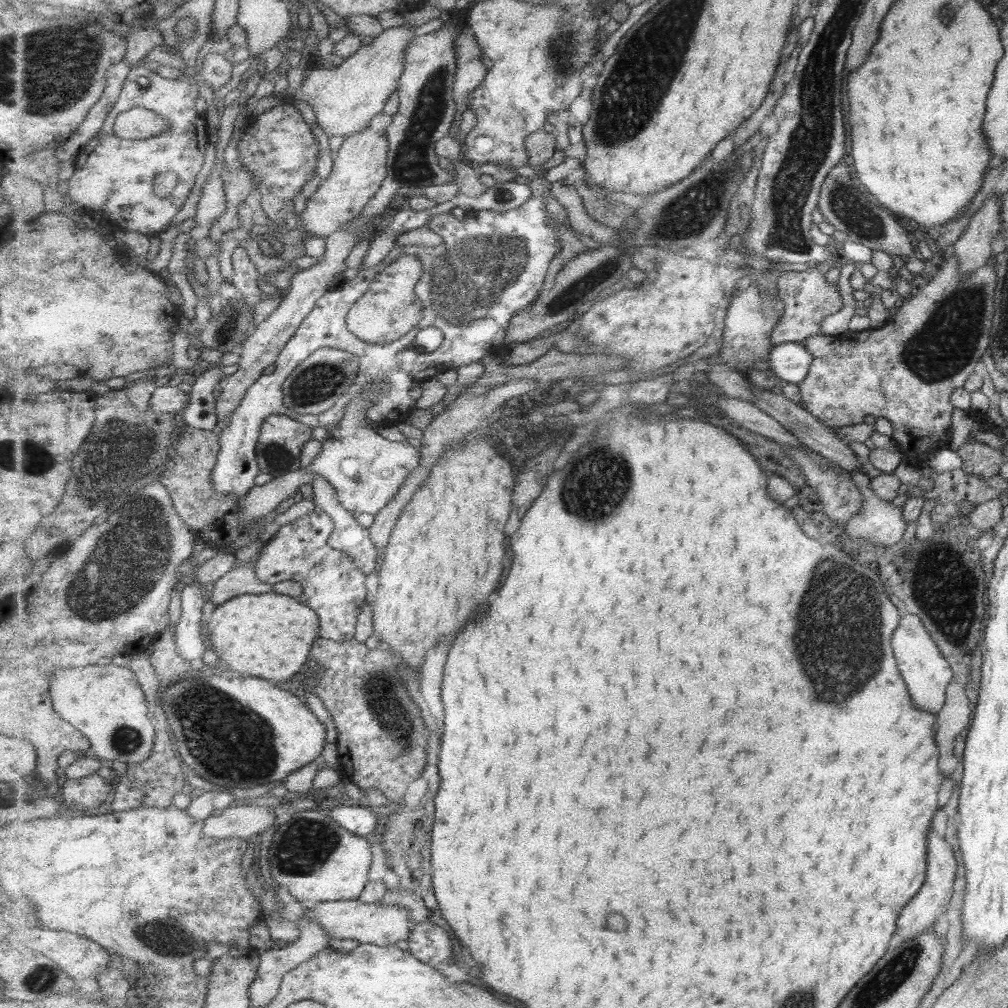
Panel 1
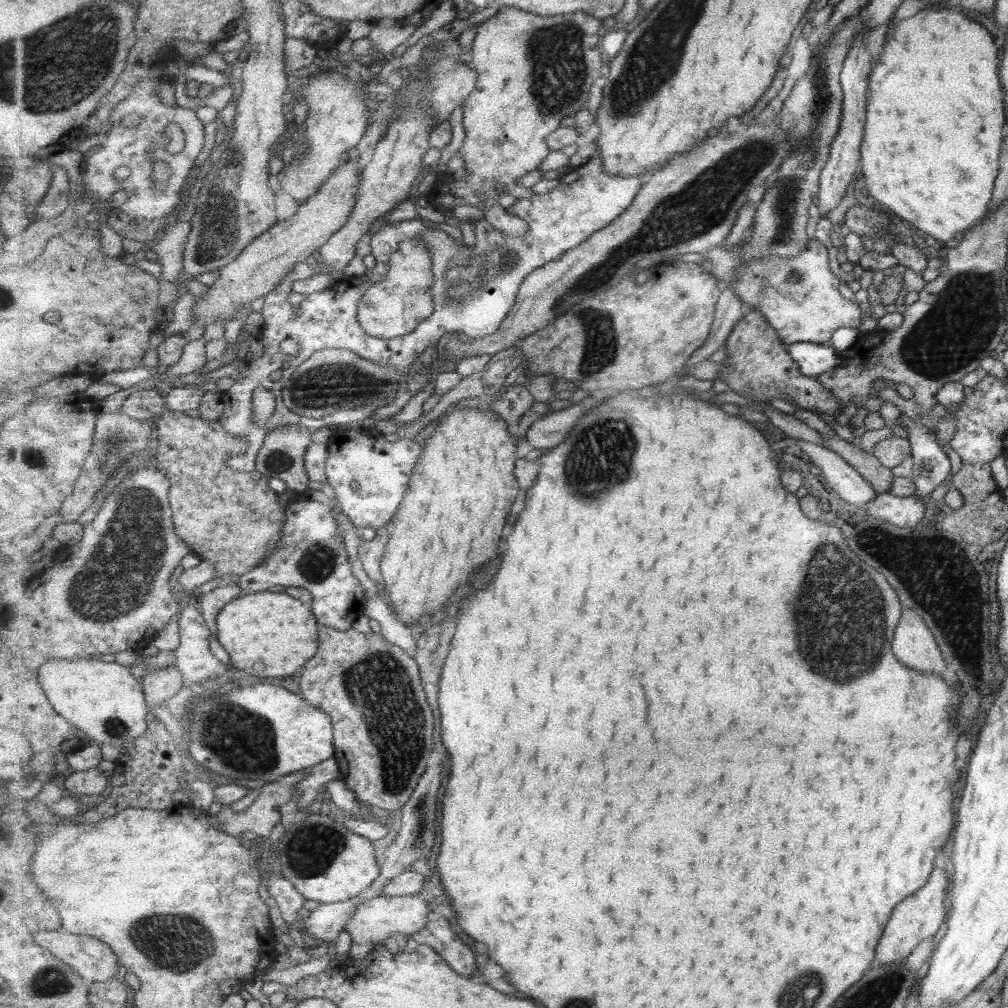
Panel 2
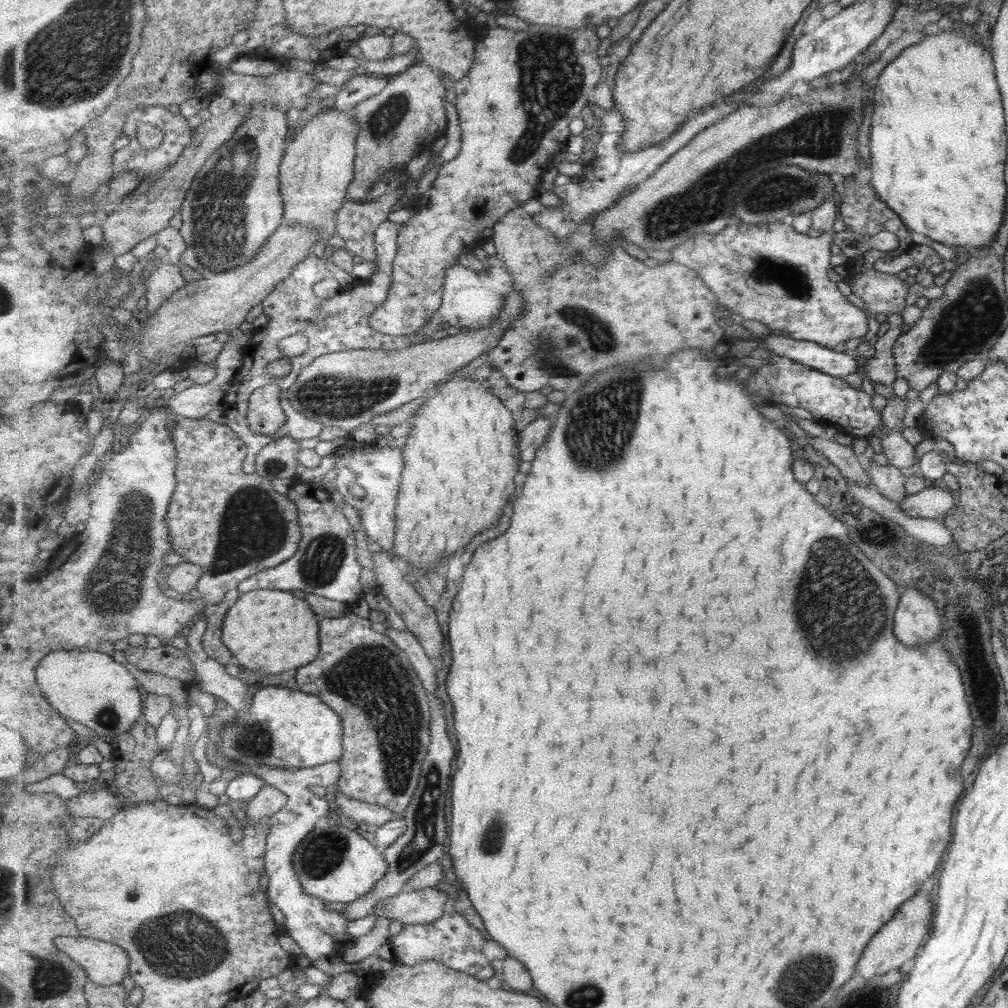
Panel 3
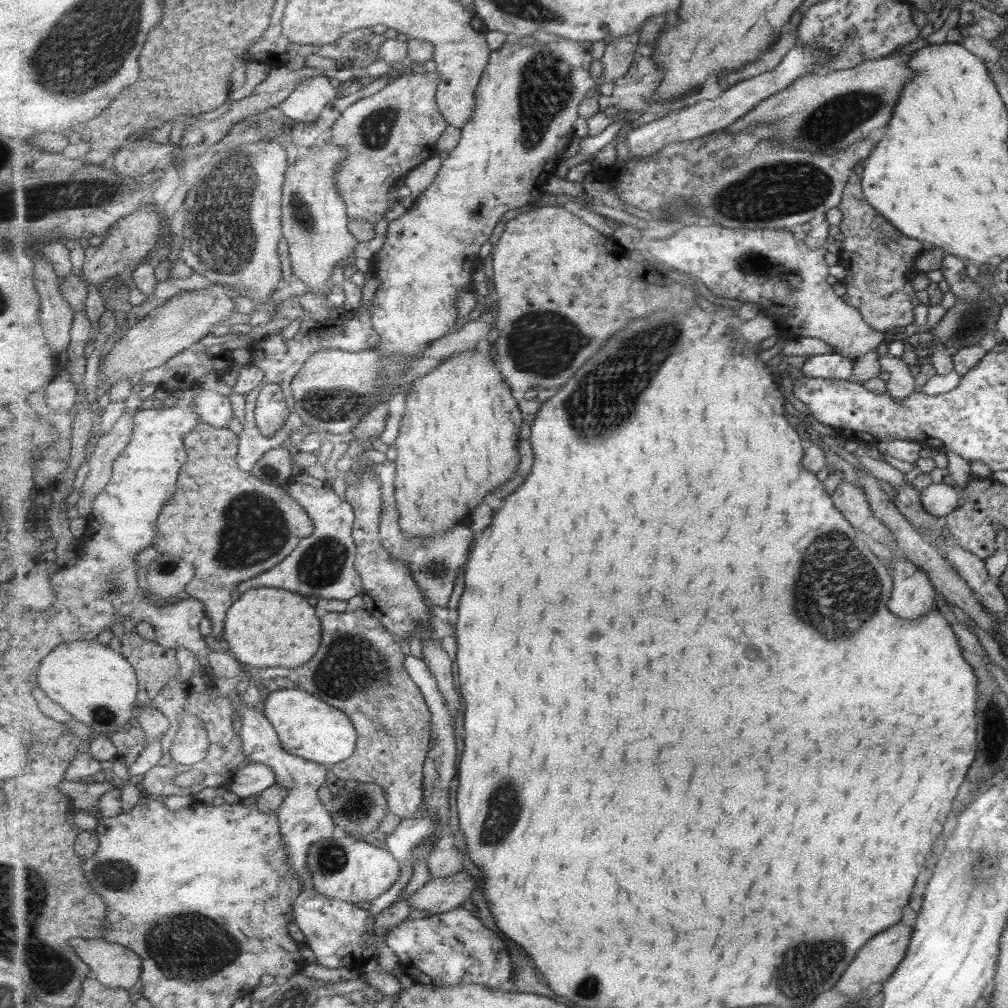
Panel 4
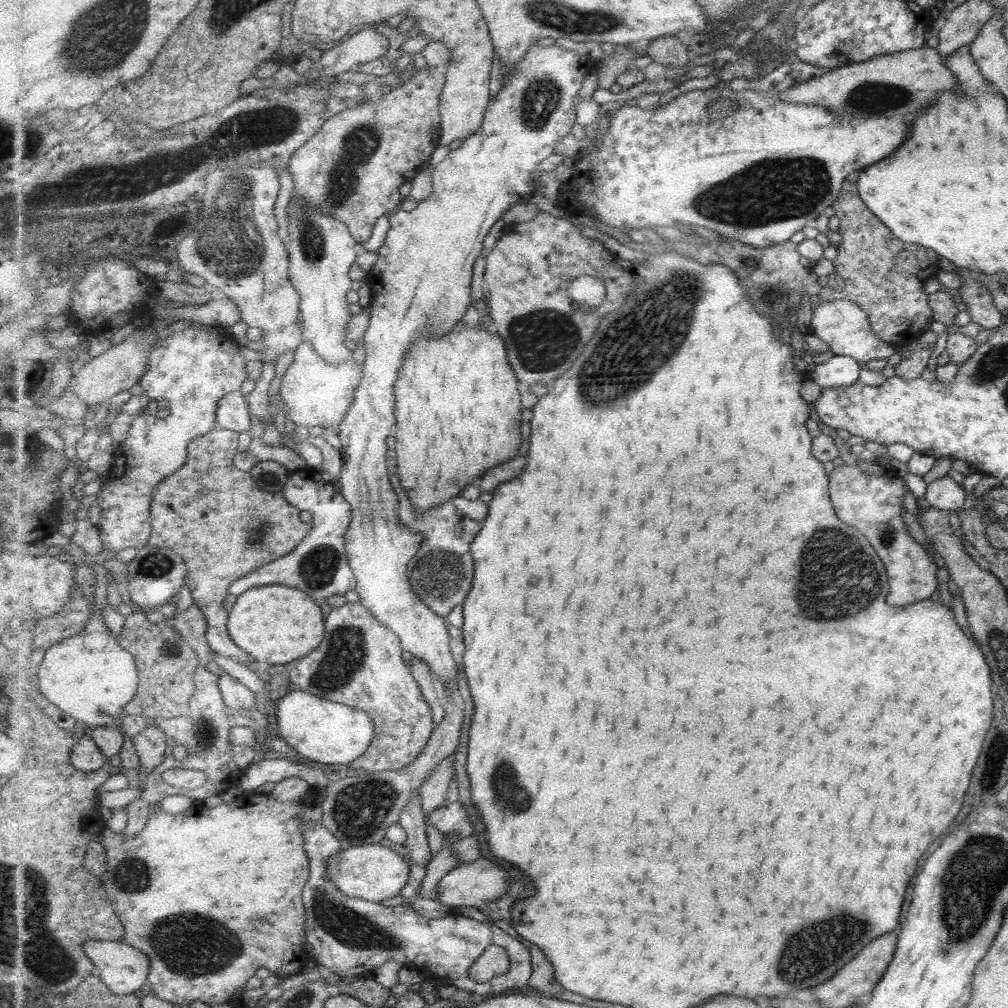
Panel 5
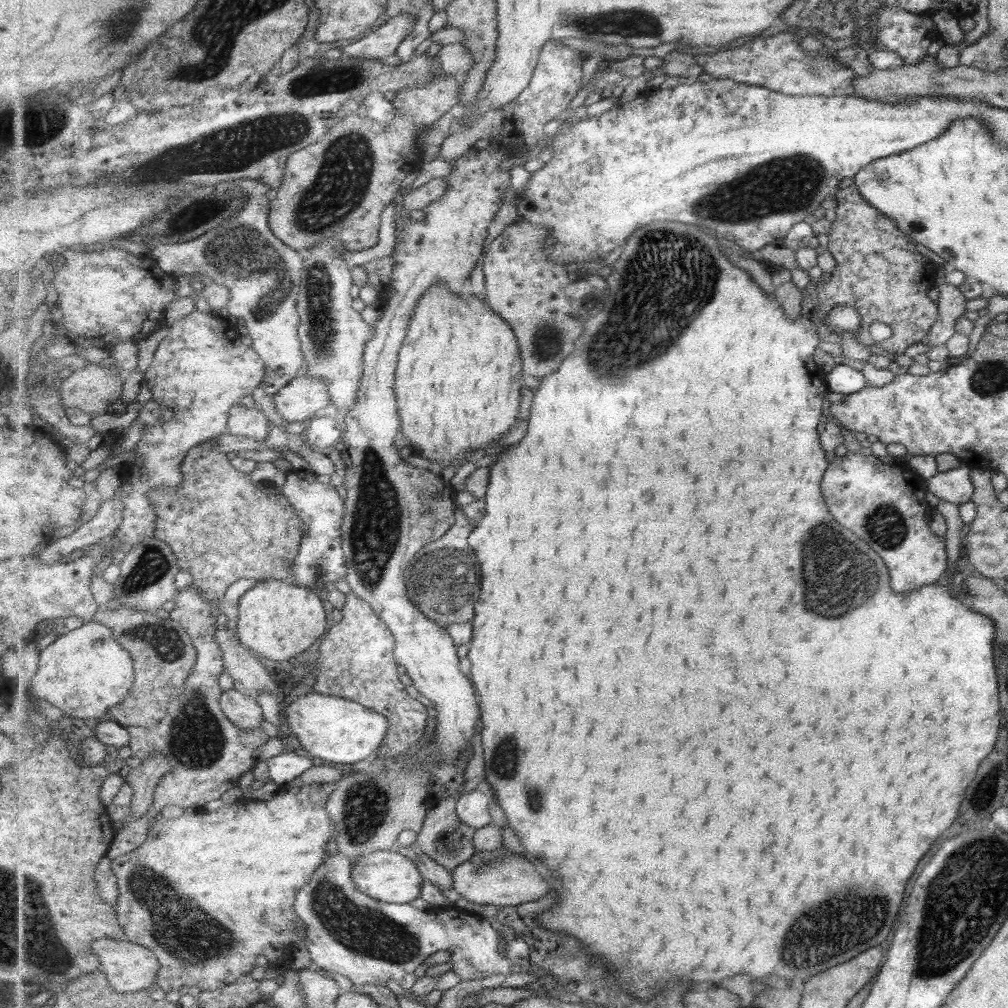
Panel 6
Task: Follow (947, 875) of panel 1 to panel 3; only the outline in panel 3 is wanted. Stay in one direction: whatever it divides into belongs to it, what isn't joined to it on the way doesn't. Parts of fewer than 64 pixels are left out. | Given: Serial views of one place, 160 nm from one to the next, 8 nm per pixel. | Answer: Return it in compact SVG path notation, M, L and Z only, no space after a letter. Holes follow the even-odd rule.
M915 893L900 904L891 920L879 928L879 932L871 937L865 952L861 952L861 962L856 964L857 972L867 982L875 974L885 974L888 970L899 968L903 962L913 958L921 948L928 935L932 904L928 893Z

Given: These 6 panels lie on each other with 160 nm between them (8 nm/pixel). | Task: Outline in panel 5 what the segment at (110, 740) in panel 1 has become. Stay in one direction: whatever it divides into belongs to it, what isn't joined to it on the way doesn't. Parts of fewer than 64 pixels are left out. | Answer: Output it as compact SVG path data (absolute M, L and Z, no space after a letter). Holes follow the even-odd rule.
M92 604L92 618L83 632L47 649L39 660L42 697L64 713L87 725L112 727L125 716L124 708L136 698L140 672L136 657L111 635L99 608Z

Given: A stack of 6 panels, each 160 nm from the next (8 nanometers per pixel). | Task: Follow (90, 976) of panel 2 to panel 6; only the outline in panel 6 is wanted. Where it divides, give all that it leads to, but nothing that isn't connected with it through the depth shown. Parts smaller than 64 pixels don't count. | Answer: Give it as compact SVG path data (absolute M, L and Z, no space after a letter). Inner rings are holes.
M110 938L96 940L92 949L101 959L101 970L108 977L108 981L117 992L137 992L151 990L156 987L155 982L160 971L160 960L152 949L135 944L129 940L120 941Z

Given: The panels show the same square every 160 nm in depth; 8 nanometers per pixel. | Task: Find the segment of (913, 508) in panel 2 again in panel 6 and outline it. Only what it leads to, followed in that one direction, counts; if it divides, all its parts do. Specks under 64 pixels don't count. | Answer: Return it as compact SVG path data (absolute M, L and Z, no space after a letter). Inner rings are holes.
M961 462L957 468L935 473L925 480L926 492L936 496L939 501L951 502L958 506L969 502L973 490L970 481L971 468L966 462Z

